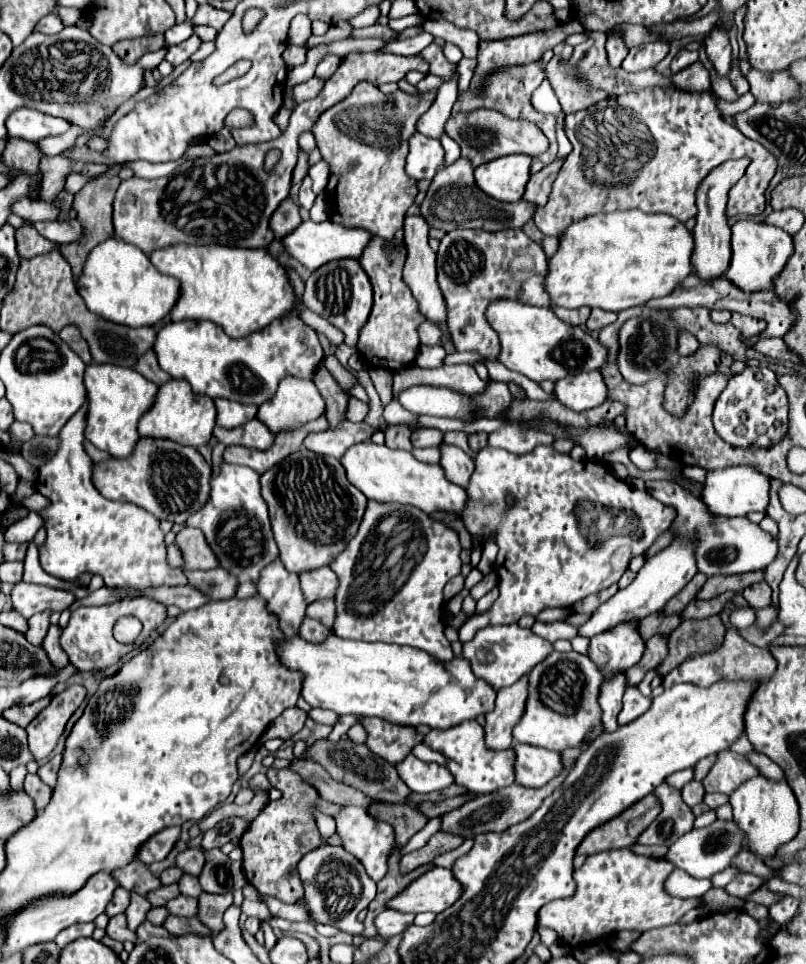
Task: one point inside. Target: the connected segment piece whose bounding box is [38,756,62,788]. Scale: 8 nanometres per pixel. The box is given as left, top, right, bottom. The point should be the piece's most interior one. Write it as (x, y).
(48, 770)

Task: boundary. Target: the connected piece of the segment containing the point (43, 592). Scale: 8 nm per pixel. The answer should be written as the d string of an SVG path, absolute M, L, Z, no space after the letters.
M26 582L14 584L10 598L12 598L14 610L20 612L26 620L44 610L62 612L74 602L74 596L70 592L54 590L40 584L26 584Z

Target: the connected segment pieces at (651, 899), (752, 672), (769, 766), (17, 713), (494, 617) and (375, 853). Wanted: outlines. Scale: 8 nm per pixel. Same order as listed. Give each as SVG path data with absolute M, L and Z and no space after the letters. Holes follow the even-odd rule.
M630 848L592 854L574 872L574 880L578 884L576 894L568 900L554 900L546 904L538 914L538 926L556 930L558 938L574 948L620 930L646 932L652 928L676 924L680 916L700 906L700 898L672 898L664 890L664 882L672 870L674 866L664 858L638 856Z
M730 628L726 632L724 646L720 646L716 652L686 660L678 668L674 668L668 676L662 678L662 686L672 688L674 684L682 684L682 682L692 682L696 686L712 686L712 682L718 682L718 678L748 678L748 682L760 682L764 678L770 678L774 670L776 670L776 660L772 658L768 648L750 646L744 638L738 636L734 628Z
M752 752L752 754L746 754L746 758L760 768L760 772L772 780L772 782L782 782L784 780L784 770L780 770L780 766L776 766L776 762L772 762L768 756L760 754L760 752Z
M50 696L40 698L40 700L32 702L32 704L26 704L26 706L12 706L8 710L4 710L4 718L8 722L20 726L20 728L26 728L36 718L36 714L42 712L48 706L48 702L50 702Z
M536 446L526 454L482 448L466 492L468 502L462 514L466 530L478 542L494 536L498 546L494 570L500 580L500 596L488 612L474 614L460 628L460 642L470 642L480 628L490 624L514 624L522 616L536 616L544 608L572 608L578 600L616 584L628 570L630 560L644 556L676 518L672 506L660 504L646 490L632 490L628 482L612 474L604 460L576 462L554 446ZM506 496L514 496L514 504L508 504ZM584 500L586 506L602 504L604 508L634 512L642 528L638 540L628 536L608 538L598 548L590 548L576 516L576 506Z
M342 806L342 810L332 818L336 820L336 834L340 838L340 846L348 850L348 854L352 854L360 864L364 864L366 874L374 882L380 882L388 872L388 858L396 848L392 824L378 820L368 810L362 810L356 806Z

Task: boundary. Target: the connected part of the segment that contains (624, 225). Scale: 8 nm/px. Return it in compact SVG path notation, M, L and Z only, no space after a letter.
M640 210L600 212L572 222L556 254L548 260L544 288L552 306L602 308L620 312L642 306L652 298L668 296L690 272L692 234L668 214L646 214Z

